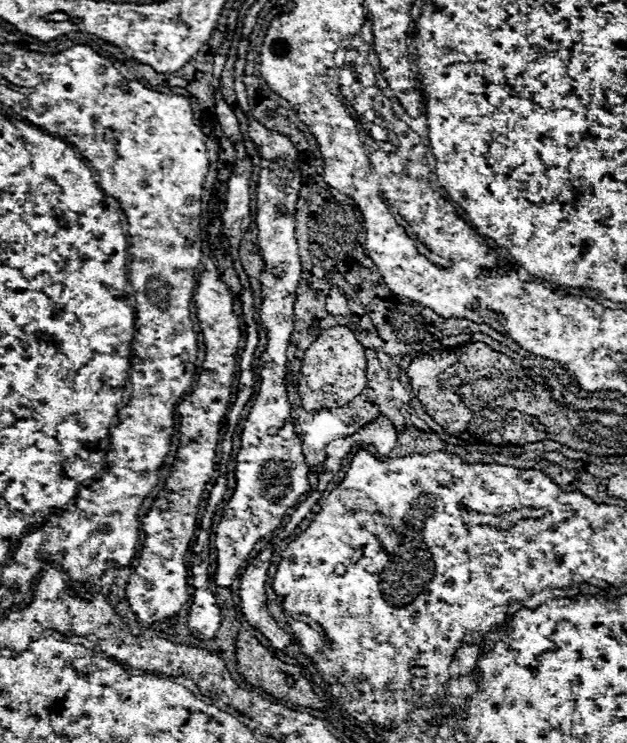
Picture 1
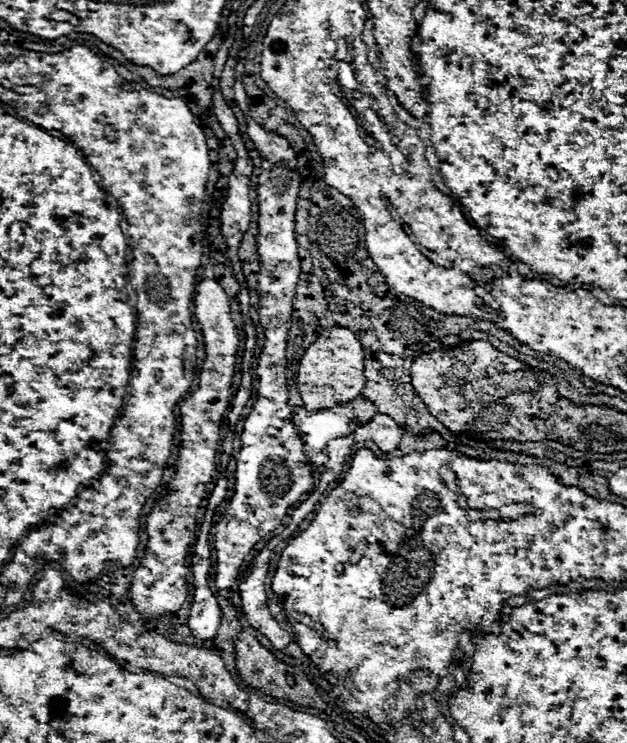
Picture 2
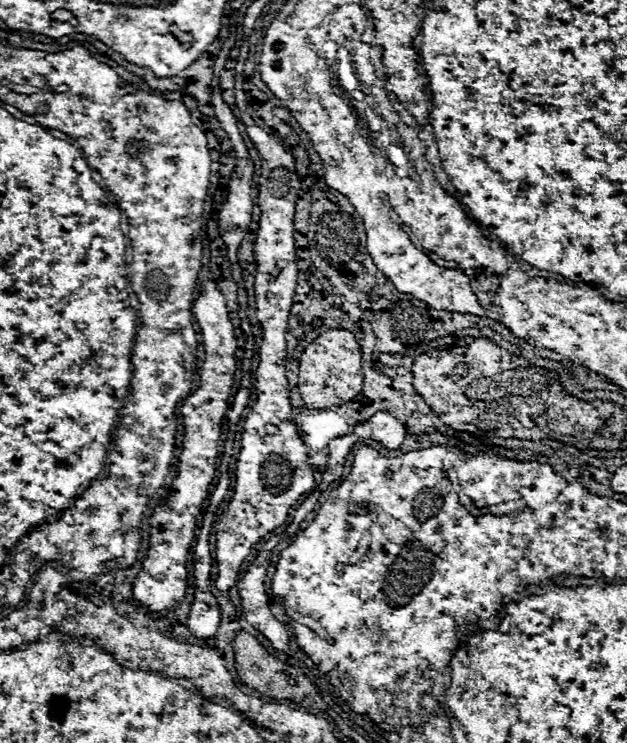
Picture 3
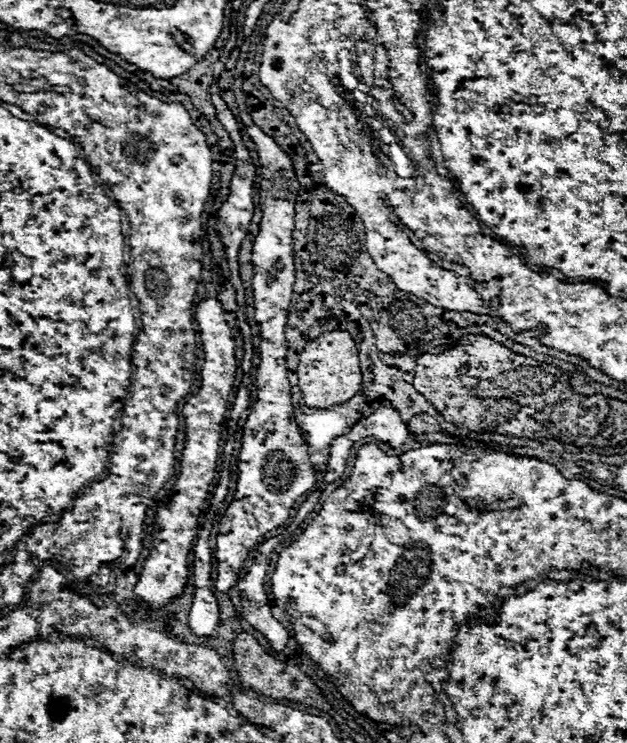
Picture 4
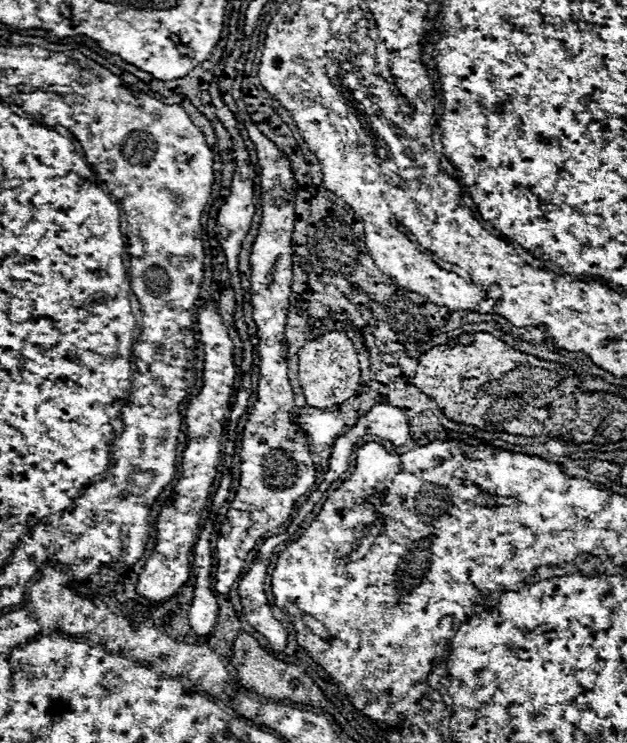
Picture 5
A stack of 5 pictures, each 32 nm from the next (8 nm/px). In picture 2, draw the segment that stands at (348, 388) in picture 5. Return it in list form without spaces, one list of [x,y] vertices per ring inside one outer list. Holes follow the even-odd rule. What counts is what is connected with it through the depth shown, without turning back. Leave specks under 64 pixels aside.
[[[342,326],[324,330],[316,342],[312,342],[300,358],[298,390],[306,410],[334,408],[354,400],[366,384],[364,378],[364,350],[354,332]]]

